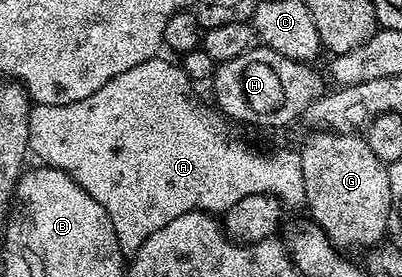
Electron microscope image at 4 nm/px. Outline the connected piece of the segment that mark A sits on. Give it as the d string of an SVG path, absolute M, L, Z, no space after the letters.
M157 56L138 64L134 68L130 68L130 72L122 72L122 76L114 76L114 80L110 80L98 92L94 92L94 96L90 96L86 100L80 100L78 104L68 104L66 106L33 105L30 112L29 151L35 157L37 154L43 165L52 166L55 170L65 170L83 190L90 192L90 196L94 196L94 200L98 200L98 204L102 204L102 208L106 208L106 216L110 216L110 224L114 224L114 232L120 241L120 249L125 252L140 250L145 240L150 236L154 236L154 232L158 232L158 228L170 224L170 220L178 220L183 214L197 212L220 216L223 215L224 211L234 208L234 204L238 204L238 200L243 200L246 196L269 194L277 198L281 206L289 211L303 211L308 205L306 184L302 180L302 164L300 163L299 153L272 154L267 158L266 155L259 154L258 151L251 150L250 147L243 146L242 143L235 142L234 139L227 138L224 134L219 134L208 123L208 118L200 111L199 104L192 99L192 90L194 90L193 83L189 82L183 65L176 63L175 66L174 63L167 62L164 56Z

